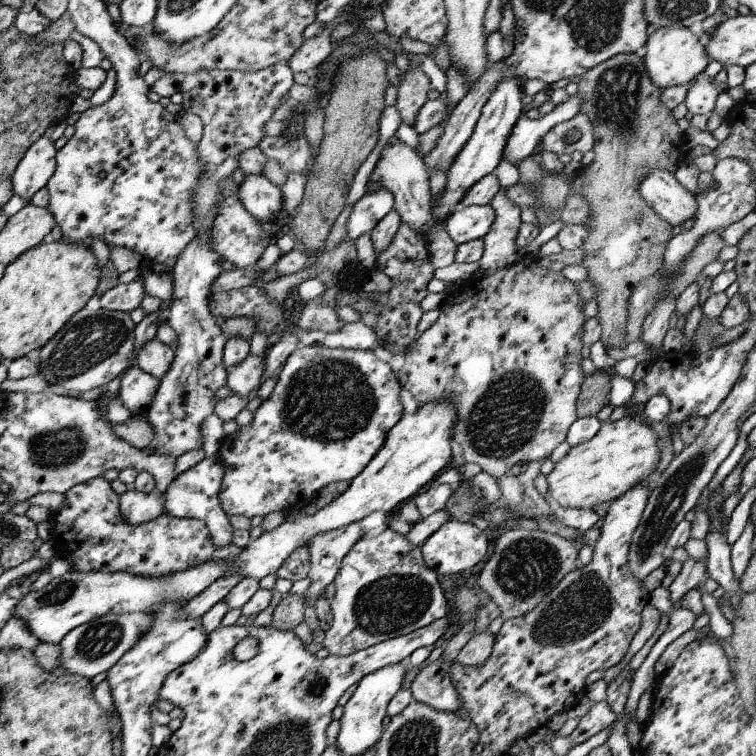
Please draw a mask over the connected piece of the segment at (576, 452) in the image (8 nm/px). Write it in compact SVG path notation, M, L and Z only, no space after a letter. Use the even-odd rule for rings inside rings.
M628 414L615 422L602 422L600 430L590 440L570 447L568 453L559 462L554 463L554 469L545 476L548 482L546 499L553 506L567 509L592 509L602 502L613 501L636 483L647 482L658 476L656 469L661 448L662 444L655 431Z

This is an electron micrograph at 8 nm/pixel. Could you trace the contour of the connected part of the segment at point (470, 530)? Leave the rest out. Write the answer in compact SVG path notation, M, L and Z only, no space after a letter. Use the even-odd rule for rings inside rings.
M449 520L421 545L425 565L437 574L458 574L474 568L488 552L488 538L478 524Z

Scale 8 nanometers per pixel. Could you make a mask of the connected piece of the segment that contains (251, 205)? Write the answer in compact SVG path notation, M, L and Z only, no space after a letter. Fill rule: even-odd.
M264 174L245 175L237 197L260 224L270 224L275 221L280 209L283 208L280 188Z

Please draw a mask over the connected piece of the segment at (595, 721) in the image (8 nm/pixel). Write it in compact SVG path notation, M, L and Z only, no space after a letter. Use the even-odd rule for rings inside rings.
M607 700L594 704L591 710L580 719L576 729L569 736L572 744L575 746L586 742L588 738L592 738L594 734L598 734L600 730L614 723L616 717Z

